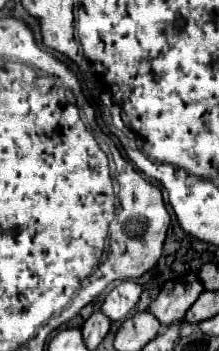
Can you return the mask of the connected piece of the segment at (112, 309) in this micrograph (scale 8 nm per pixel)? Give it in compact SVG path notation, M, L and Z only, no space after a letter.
M125 280L117 284L105 298L101 310L111 318L111 320L123 320L129 310L139 302L141 296L141 286L133 280Z

